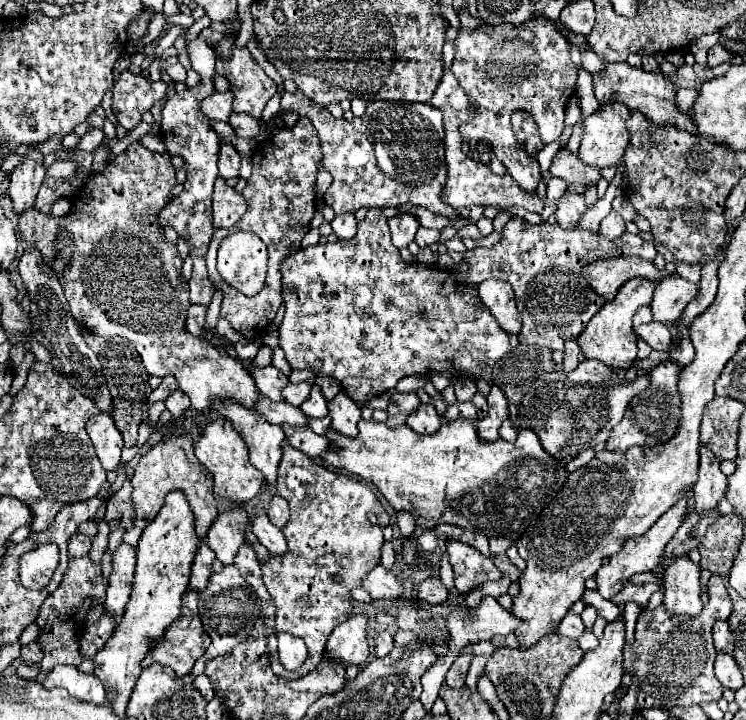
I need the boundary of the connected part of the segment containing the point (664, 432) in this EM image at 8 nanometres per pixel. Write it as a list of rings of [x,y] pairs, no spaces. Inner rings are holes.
[[[664,361],[650,371],[650,387],[636,395],[624,413],[624,419],[614,427],[606,449],[608,451],[626,451],[628,447],[654,447],[656,443],[666,443],[676,435],[680,423],[680,395],[678,395],[678,375],[682,373],[682,365],[674,361]]]

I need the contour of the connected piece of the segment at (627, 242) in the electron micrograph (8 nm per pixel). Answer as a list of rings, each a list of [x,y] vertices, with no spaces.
[[[512,217],[504,225],[502,239],[496,248],[467,250],[463,259],[468,265],[466,275],[470,283],[482,283],[484,279],[498,275],[498,279],[508,281],[514,287],[516,301],[520,303],[520,309],[524,309],[522,329],[518,335],[520,343],[564,349],[566,339],[576,339],[604,305],[604,299],[596,295],[580,275],[580,267],[598,259],[626,255],[638,255],[654,261],[656,247],[632,233],[624,233],[622,237],[610,241],[602,233],[592,233],[586,229],[564,231],[558,225],[532,225],[522,217]]]

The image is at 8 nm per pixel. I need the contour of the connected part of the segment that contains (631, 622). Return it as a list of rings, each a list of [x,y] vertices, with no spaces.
[[[628,602],[623,609],[623,616],[626,625],[625,640],[631,645],[634,642],[634,633],[637,619],[641,613],[641,608],[635,602]]]

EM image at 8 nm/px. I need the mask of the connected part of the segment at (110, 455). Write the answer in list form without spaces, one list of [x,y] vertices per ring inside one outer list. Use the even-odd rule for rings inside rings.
[[[100,413],[88,419],[86,431],[96,447],[96,455],[106,471],[114,471],[120,463],[120,453],[124,447],[122,433],[116,431],[116,425],[108,413]]]

